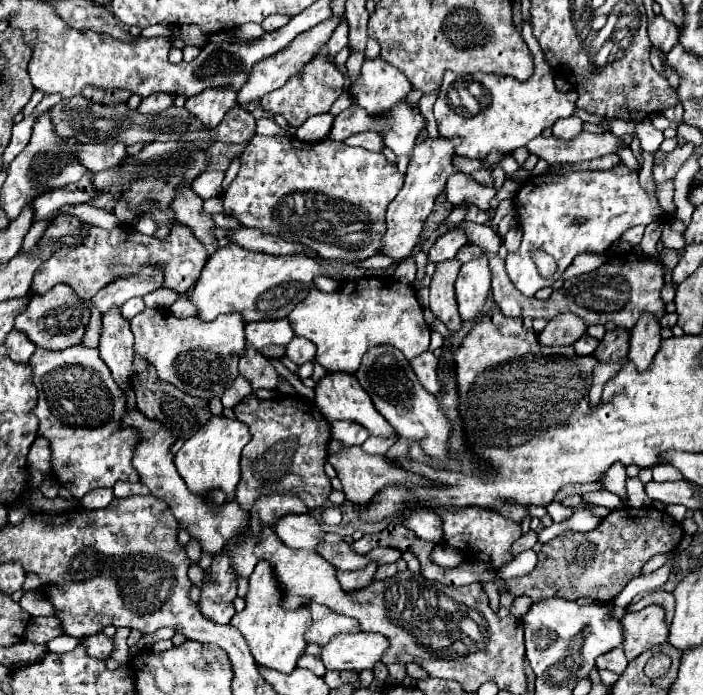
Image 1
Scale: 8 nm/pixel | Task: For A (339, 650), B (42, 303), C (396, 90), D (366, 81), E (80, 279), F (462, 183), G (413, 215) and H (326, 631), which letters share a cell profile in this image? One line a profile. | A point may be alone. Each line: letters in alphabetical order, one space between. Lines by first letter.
A
B
C D
E
F
G
H

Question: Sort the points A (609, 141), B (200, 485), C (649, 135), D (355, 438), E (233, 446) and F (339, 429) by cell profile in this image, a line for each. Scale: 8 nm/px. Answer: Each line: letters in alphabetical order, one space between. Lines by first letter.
A
B E
C
D F

